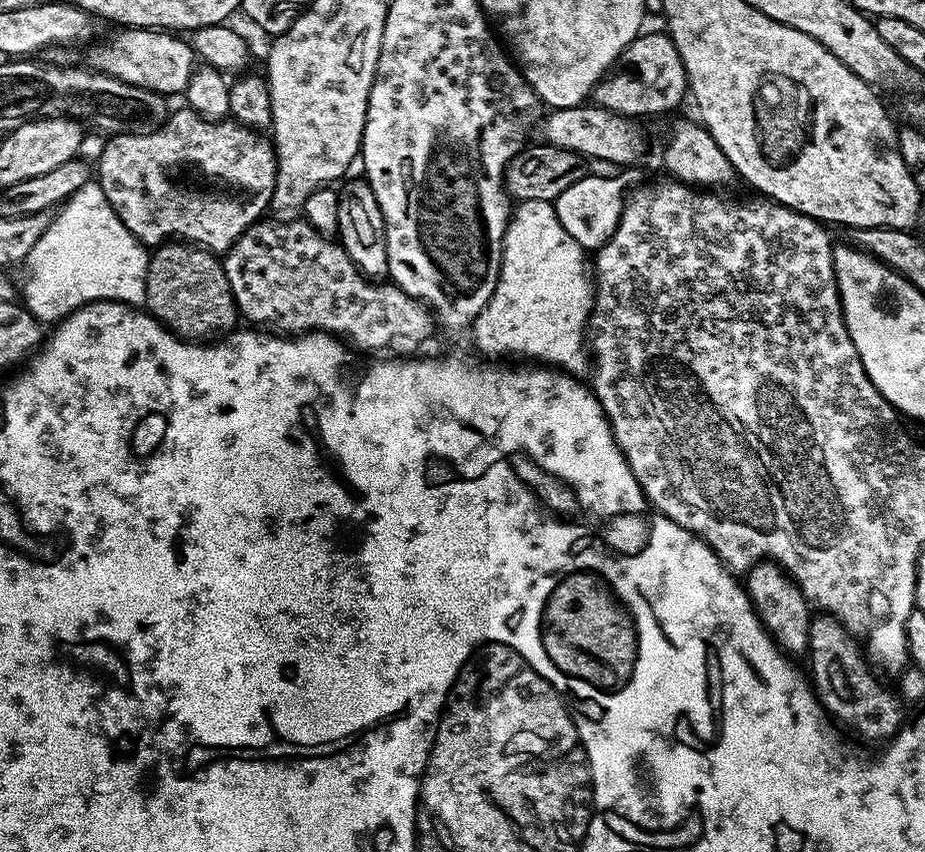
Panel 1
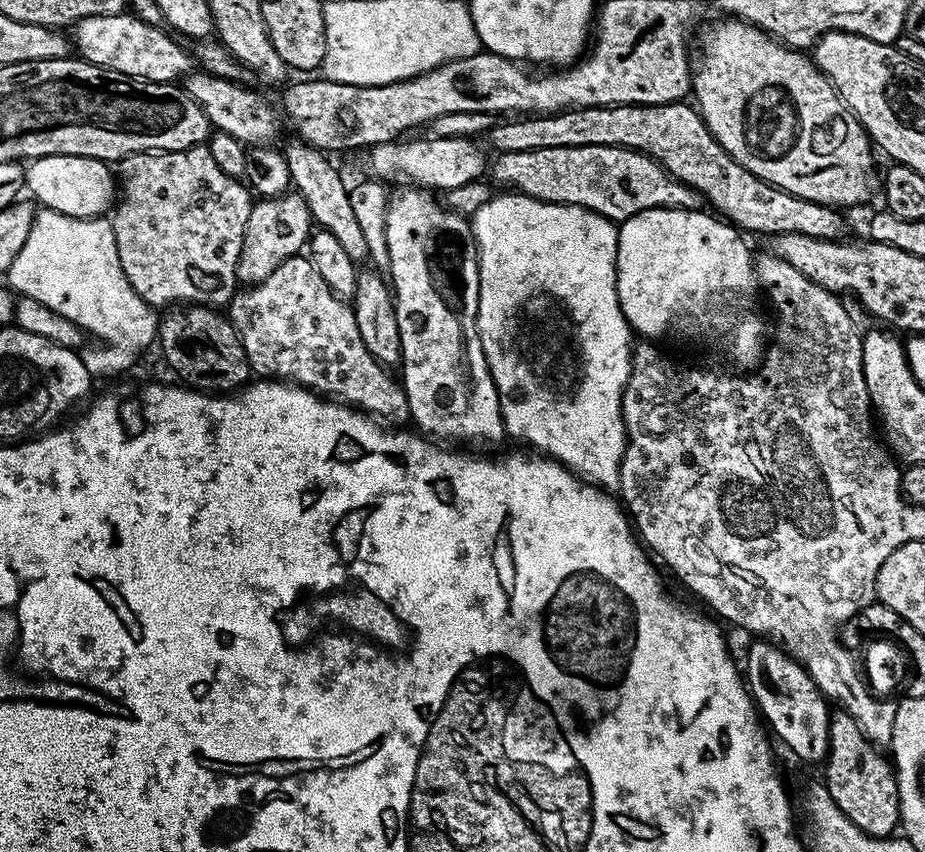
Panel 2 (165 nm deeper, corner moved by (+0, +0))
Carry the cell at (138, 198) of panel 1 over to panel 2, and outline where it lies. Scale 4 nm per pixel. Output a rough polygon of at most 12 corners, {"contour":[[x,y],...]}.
{"contour":[[207,146],[119,161],[149,308],[227,305],[254,203]]}

